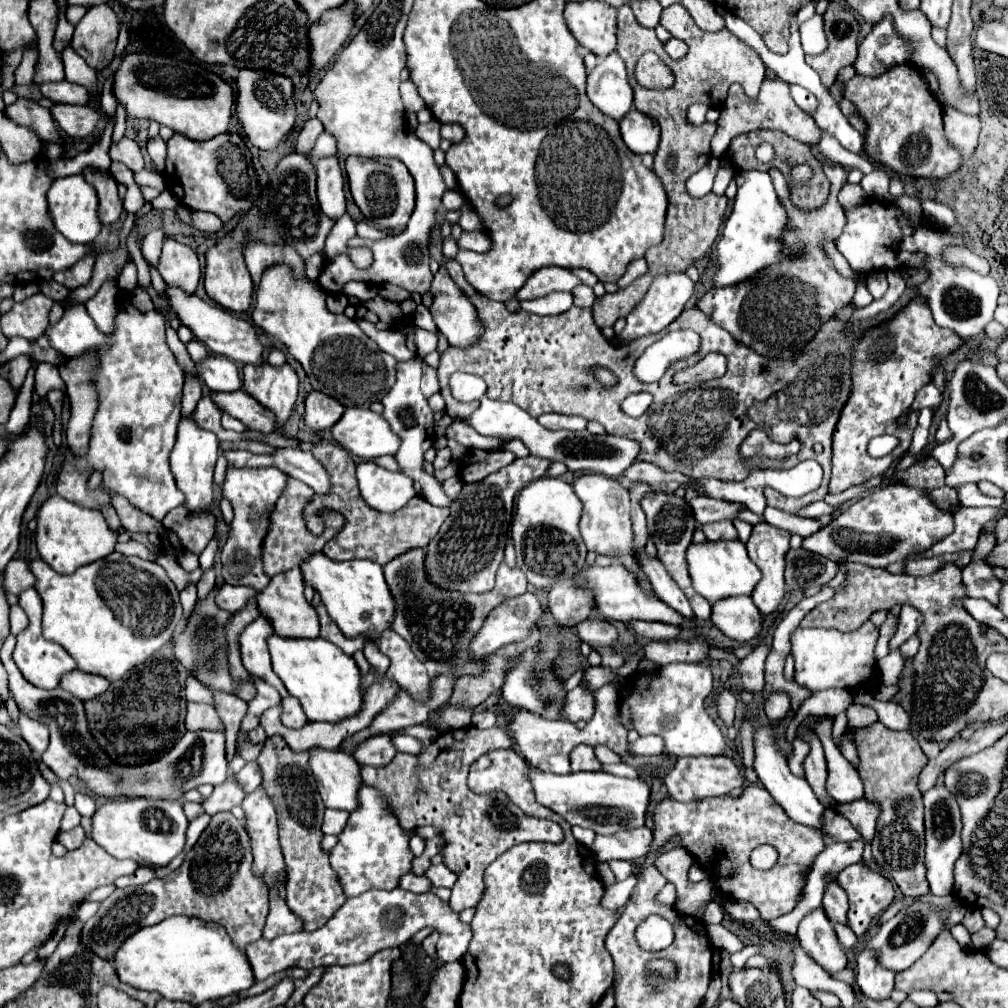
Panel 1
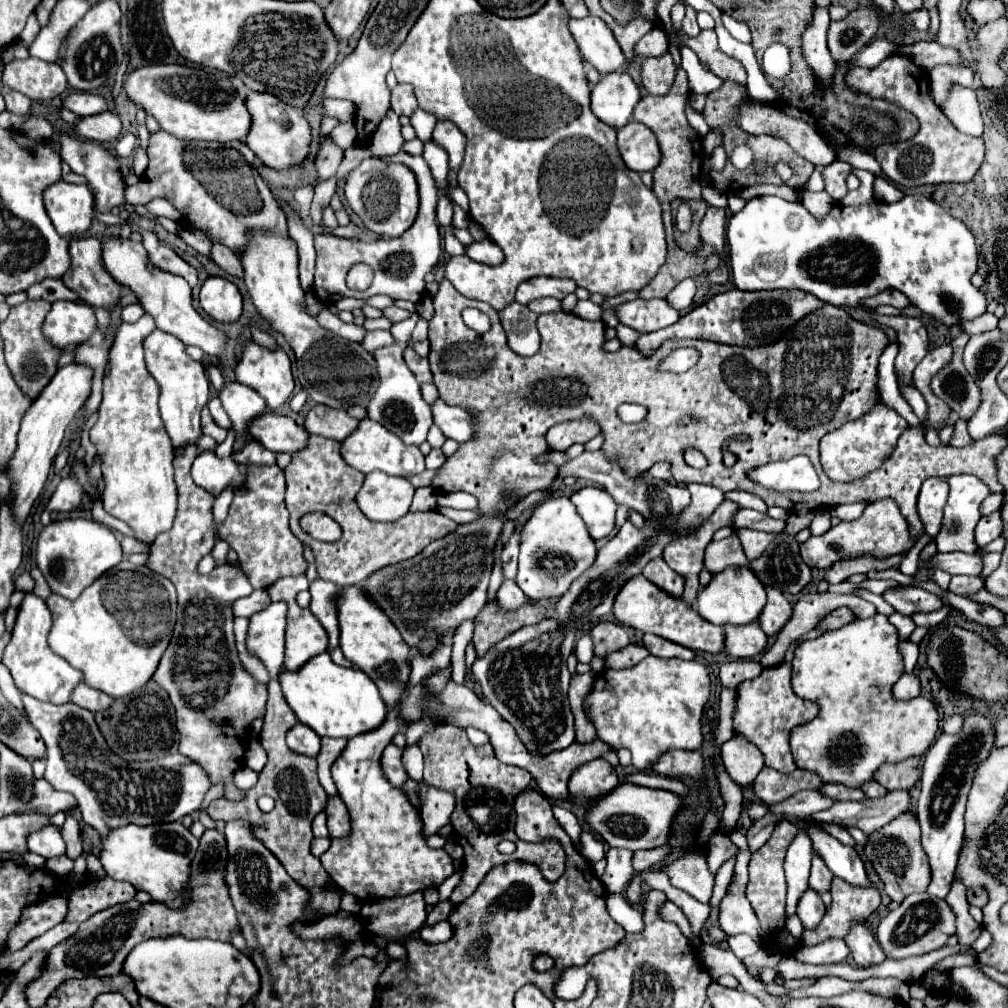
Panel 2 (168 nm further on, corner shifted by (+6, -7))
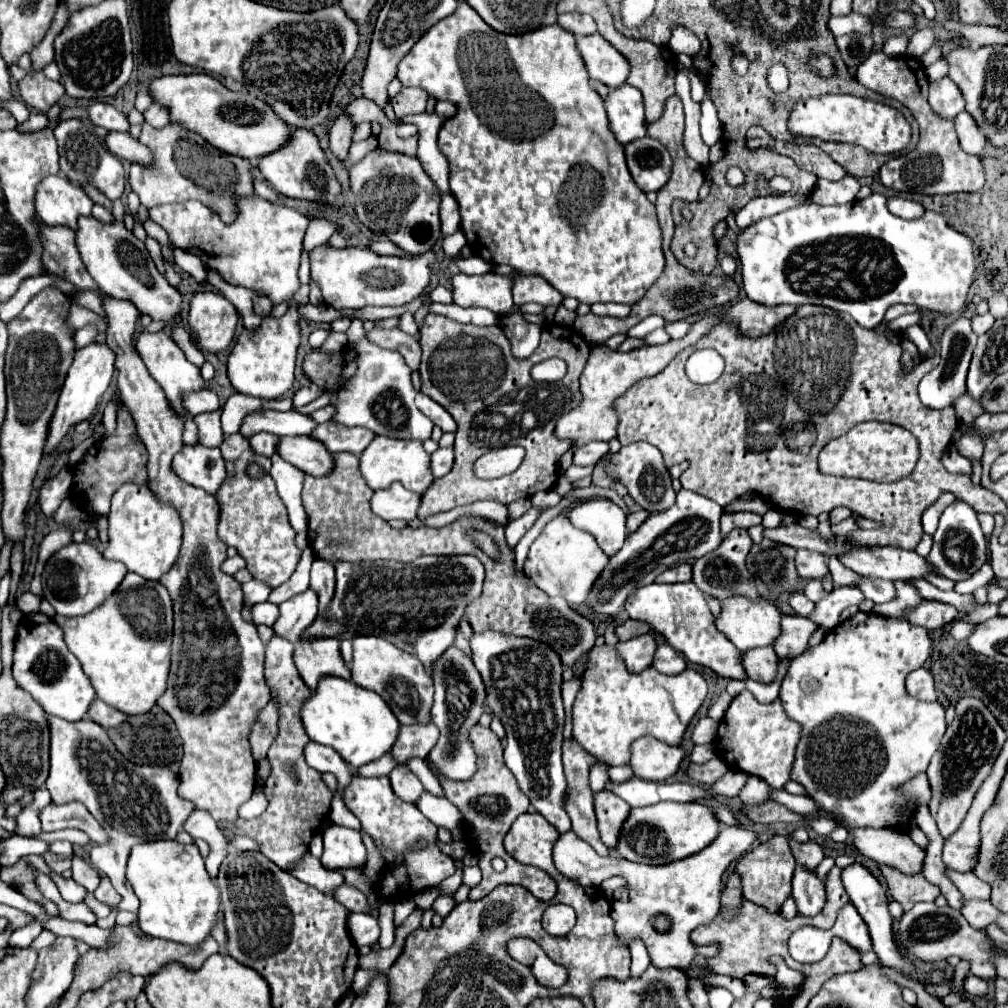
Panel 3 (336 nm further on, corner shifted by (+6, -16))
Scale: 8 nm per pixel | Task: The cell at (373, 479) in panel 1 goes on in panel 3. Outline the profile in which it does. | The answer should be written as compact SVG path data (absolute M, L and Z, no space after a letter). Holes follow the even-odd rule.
M392 484L384 490L376 490L370 500L372 512L386 522L396 518L414 520L418 504L420 504L420 496L406 490L402 484Z

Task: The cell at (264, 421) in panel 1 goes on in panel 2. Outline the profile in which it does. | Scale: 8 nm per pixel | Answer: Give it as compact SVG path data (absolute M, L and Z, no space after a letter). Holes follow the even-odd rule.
M264 413L250 423L252 439L260 441L266 449L274 453L294 453L306 447L308 431L292 421L290 417L282 417L276 413Z

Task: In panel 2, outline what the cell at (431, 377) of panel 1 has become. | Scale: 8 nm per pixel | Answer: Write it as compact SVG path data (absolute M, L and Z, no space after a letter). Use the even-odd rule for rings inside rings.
M408 347L408 349L404 351L404 361L406 361L406 365L410 367L410 371L416 375L416 379L418 379L420 383L432 381L432 373L430 373L430 367L428 367L428 359L420 357L414 349Z

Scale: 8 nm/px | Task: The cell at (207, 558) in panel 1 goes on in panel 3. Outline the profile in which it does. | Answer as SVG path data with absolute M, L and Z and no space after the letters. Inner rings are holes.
M256 410L250 412L242 424L240 432L250 440L258 432L270 432L276 436L296 436L296 434L306 434L316 428L316 422L310 416L300 414L298 410L288 410L288 412L278 412L278 410Z

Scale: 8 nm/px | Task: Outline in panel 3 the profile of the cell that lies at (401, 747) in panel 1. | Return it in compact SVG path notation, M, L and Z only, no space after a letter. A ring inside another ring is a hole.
M422 792L416 806L438 828L446 828L452 832L462 822L462 814L458 812L458 808L454 804L450 804L450 800L446 800L444 796L434 796L430 792Z

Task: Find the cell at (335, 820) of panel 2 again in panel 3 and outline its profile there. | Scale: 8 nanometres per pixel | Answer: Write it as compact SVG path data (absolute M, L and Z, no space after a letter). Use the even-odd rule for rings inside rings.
M330 826L324 834L324 854L322 864L332 868L350 868L364 864L366 848L358 830L346 826Z

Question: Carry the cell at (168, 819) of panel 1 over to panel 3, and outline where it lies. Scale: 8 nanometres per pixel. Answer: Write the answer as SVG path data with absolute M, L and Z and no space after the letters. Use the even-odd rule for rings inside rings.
M156 840L136 844L130 850L126 878L140 900L138 924L156 938L198 946L212 930L218 912L218 888L204 868L204 858L194 844Z

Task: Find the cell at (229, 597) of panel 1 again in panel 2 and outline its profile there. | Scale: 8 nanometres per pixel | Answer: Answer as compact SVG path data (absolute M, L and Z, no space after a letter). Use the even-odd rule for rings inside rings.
M258 589L252 595L238 599L232 609L234 609L236 617L252 617L254 613L266 609L270 603L272 603L272 599L270 599L268 591L266 589Z

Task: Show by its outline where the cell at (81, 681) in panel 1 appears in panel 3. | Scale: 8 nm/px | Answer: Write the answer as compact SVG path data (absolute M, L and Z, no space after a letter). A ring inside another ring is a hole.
M96 698L90 704L88 718L92 718L102 728L114 728L114 726L118 726L118 724L122 724L126 720L126 714L124 712L118 712L116 708L112 708L112 706L108 706L108 704L104 704L102 700Z

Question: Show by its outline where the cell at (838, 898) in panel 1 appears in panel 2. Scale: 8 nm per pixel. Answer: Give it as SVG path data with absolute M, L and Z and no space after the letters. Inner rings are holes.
M820 855L812 857L812 869L810 869L810 889L822 893L822 891L830 891L830 881L832 881L832 871L826 867L826 863L822 863Z

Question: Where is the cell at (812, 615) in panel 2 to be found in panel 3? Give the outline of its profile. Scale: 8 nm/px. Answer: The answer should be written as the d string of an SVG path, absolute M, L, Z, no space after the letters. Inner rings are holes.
M796 592L794 596L788 596L788 604L794 608L794 612L798 612L798 614L804 616L804 618L810 618L810 614L812 614L814 608L816 608L816 604L810 602L810 600L804 596L804 592Z

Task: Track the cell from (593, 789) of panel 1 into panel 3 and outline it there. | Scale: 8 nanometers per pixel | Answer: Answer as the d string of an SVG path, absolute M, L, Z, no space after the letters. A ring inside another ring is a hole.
M658 802L652 806L632 808L622 824L618 842L614 846L620 858L640 864L668 864L700 852L718 836L718 820L708 806L698 802L678 804L678 802Z

